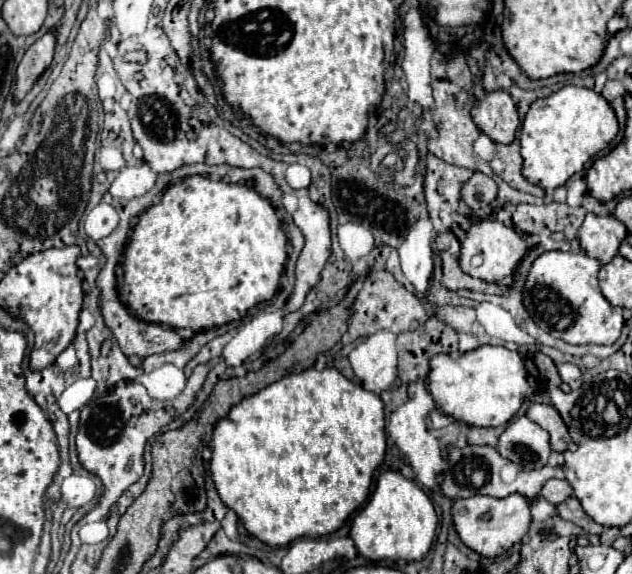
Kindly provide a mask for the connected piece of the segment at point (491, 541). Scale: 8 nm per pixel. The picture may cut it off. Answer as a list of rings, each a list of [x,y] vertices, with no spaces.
[[[513,493],[505,499],[495,499],[487,495],[473,495],[467,499],[457,499],[453,501],[451,507],[453,515],[453,525],[461,537],[461,541],[477,551],[483,557],[499,557],[505,551],[509,551],[513,545],[521,543],[521,539],[527,535],[529,525],[531,525],[531,505],[525,495]]]

